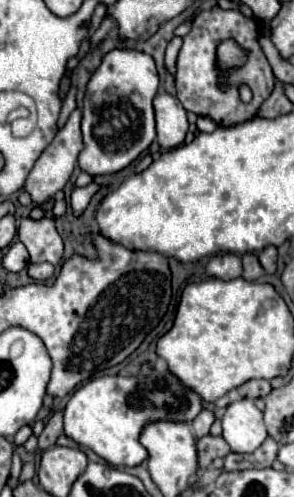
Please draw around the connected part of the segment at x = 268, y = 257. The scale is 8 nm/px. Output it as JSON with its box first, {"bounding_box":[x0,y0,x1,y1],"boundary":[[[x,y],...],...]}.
{"bounding_box":[259,246,277,274],"boundary":[[[267,246],[263,252],[259,252],[259,262],[261,262],[265,274],[273,274],[277,270],[277,248]]]}

